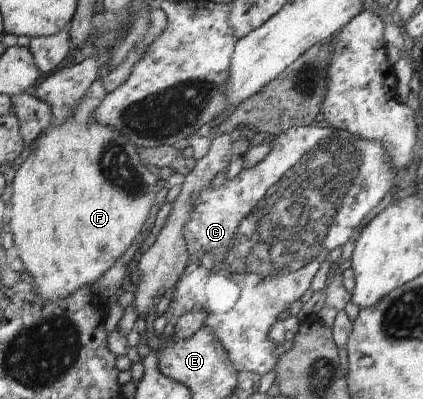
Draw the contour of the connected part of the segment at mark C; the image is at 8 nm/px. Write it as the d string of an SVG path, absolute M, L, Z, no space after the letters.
M330 124L327 127L319 127L311 125L309 127L290 128L287 132L280 134L273 142L273 148L257 166L251 169L243 169L230 181L213 188L211 185L207 187L199 195L198 205L194 210L192 219L186 224L184 229L185 238L188 244L190 261L187 270L183 272L181 278L173 291L173 298L166 312L167 320L173 318L173 324L191 309L203 309L207 311L206 325L212 328L212 331L223 342L227 352L230 354L231 360L234 362L238 371L256 372L263 376L266 372L275 369L280 356L285 352L286 346L280 342L273 342L269 338L270 328L281 318L283 312L287 312L291 308L293 302L297 302L299 298L303 298L303 294L311 288L311 282L321 266L321 262L329 256L329 252L337 246L343 246L351 238L351 234L355 232L357 226L361 226L361 222L369 216L369 212L375 210L379 200L383 198L383 194L387 194L391 186L391 168L389 168L389 157L384 146L375 139L366 139L359 135L353 134L351 131L335 128Z

